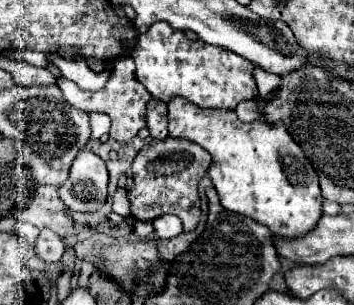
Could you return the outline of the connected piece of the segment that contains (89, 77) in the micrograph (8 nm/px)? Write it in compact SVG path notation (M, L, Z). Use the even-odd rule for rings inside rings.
M47 55L47 61L53 63L61 71L63 77L75 81L85 91L99 91L109 79L109 71L93 73L85 61L69 61L57 55Z

